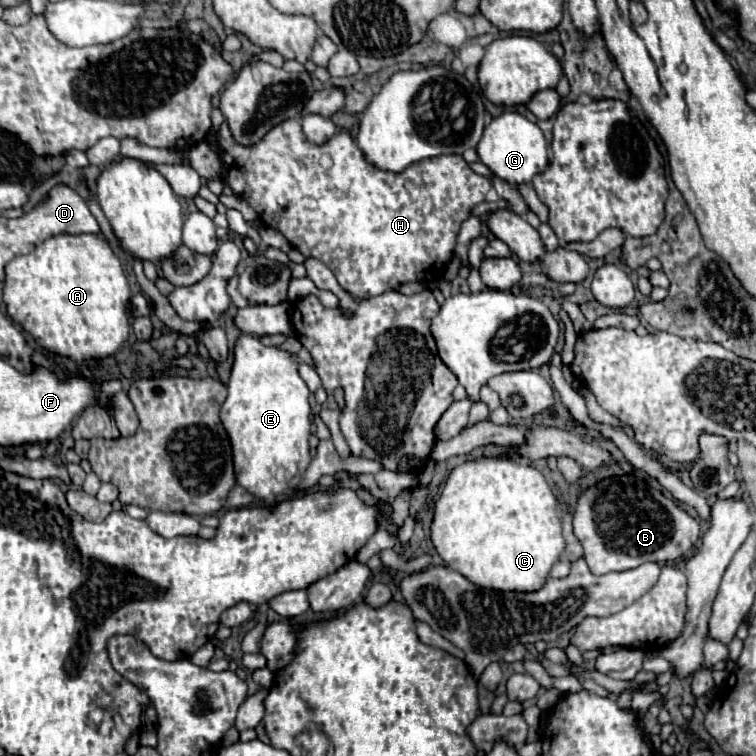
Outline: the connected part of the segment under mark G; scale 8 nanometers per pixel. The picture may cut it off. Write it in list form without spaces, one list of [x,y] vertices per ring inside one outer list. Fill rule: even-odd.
[[[504,112],[502,116],[494,118],[484,128],[482,140],[478,142],[476,150],[478,150],[480,162],[486,164],[494,176],[498,176],[500,180],[512,186],[532,182],[532,178],[544,172],[548,166],[548,144],[542,130],[534,122],[520,116],[518,112]]]

